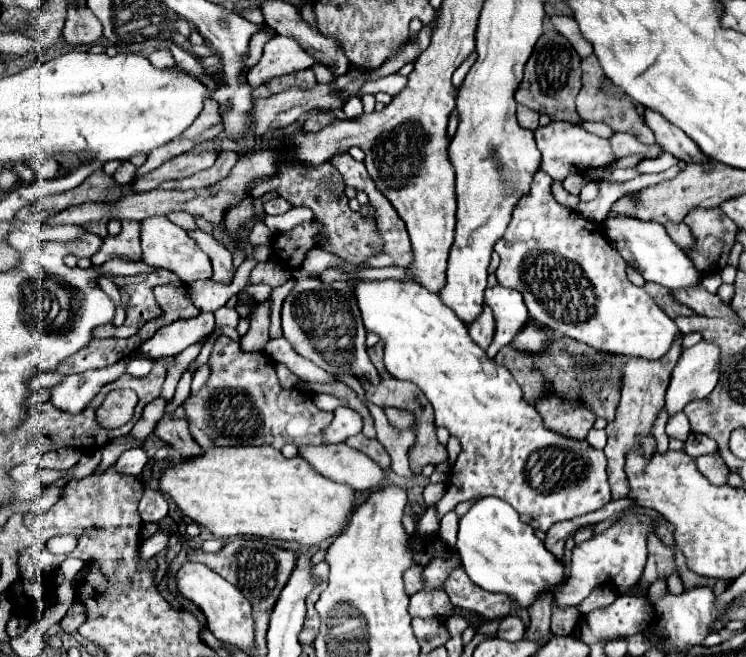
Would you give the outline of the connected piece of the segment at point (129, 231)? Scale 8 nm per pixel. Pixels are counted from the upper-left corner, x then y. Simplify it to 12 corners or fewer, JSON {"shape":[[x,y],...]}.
{"shape":[[122,219],[122,231],[106,237],[92,257],[92,267],[108,259],[136,259],[140,249],[140,222]]}

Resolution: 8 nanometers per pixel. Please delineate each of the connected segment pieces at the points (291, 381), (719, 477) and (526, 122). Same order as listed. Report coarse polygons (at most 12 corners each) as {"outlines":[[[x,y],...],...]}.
{"outlines":[[[276,363],[284,389],[292,389],[300,379],[284,365]],[[718,455],[694,459],[700,473],[712,485],[724,485],[730,469]],[[518,105],[520,127],[534,131],[540,115]]]}

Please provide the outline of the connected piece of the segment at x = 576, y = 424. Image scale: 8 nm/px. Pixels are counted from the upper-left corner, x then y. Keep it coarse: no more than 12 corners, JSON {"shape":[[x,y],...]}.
{"shape":[[558,395],[540,399],[536,409],[548,429],[586,439],[596,421],[580,403]]}

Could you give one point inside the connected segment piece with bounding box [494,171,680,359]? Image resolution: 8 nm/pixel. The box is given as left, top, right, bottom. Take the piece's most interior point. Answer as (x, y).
(573, 281)

